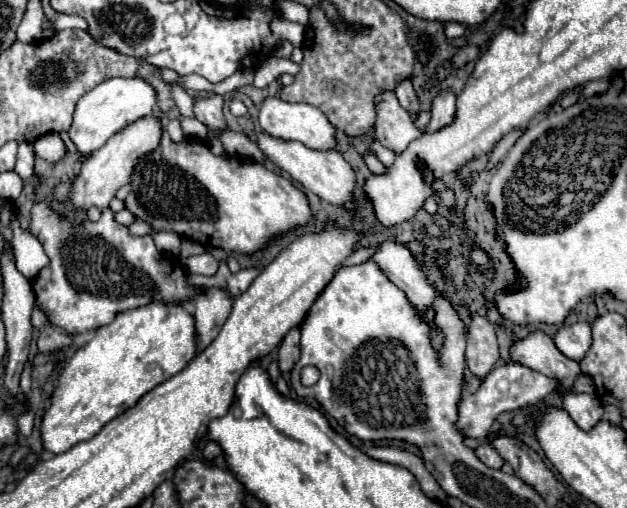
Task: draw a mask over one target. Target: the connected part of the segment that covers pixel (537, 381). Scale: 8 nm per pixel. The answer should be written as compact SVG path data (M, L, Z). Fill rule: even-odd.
M502 364L496 370L492 370L488 374L488 378L484 380L484 384L480 386L480 390L476 394L464 396L460 406L458 406L458 420L456 420L456 428L464 430L466 436L470 438L480 438L484 440L490 432L490 426L494 424L496 416L506 412L506 410L518 410L524 406L534 406L538 404L546 394L556 392L560 386L560 382L556 378L544 376L536 370L530 370L526 366L520 364Z

